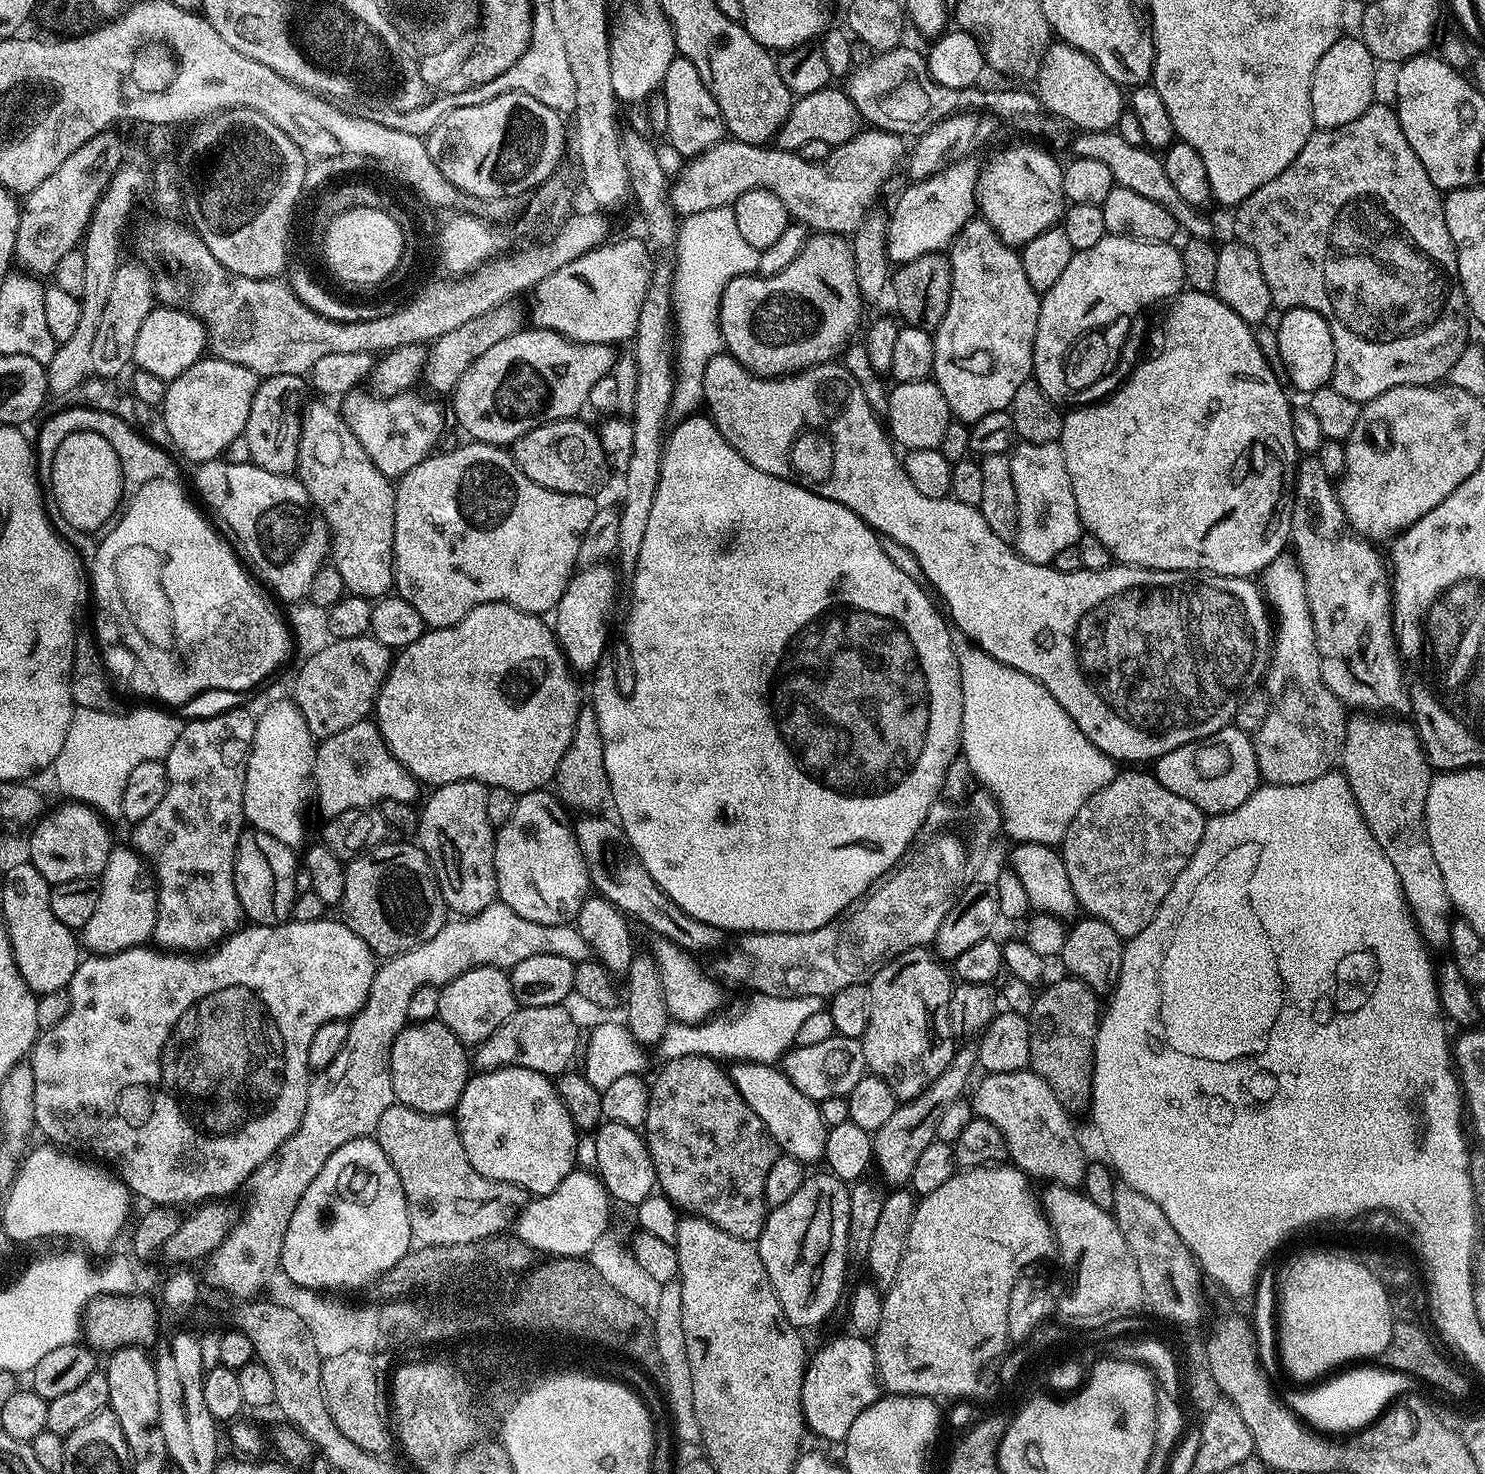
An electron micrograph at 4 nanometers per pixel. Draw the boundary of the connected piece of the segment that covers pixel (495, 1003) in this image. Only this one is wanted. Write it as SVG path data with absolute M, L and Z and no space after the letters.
M470 968L440 988L436 1015L466 1046L479 1046L517 1010L511 975L502 968Z

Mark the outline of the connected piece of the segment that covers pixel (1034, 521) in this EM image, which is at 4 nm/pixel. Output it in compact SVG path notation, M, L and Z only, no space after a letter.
M1017 443L1010 453L1010 461L1012 466L1012 482L1014 484L1014 494L1016 495L1016 519L1014 521L1014 533L1016 532L1016 540L1014 539L1014 547L1025 560L1034 562L1035 564L1051 565L1054 558L1058 558L1058 553L1061 550L1066 550L1066 546L1074 546L1076 541L1082 535L1082 525L1080 515L1078 514L1078 502L1074 498L1074 490L1070 486L1070 474L1066 470L1066 462L1064 455L1060 449L1059 443L1054 444L1025 444Z

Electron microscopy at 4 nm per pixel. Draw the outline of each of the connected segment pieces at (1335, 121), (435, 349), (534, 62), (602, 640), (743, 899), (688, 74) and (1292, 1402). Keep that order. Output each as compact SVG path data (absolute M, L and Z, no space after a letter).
M1341 35L1339 40L1318 58L1318 66L1314 66L1314 78L1310 90L1312 103L1312 122L1317 129L1346 126L1346 122L1354 122L1374 102L1372 96L1376 92L1377 61L1364 45L1363 39L1355 35Z
M505 302L496 308L486 310L486 314L478 314L478 318L470 318L470 322L462 322L454 330L442 334L431 345L430 355L427 363L424 364L423 379L438 392L451 394L456 390L456 383L460 376L469 368L490 346L502 342L502 338L510 338L514 334L523 332L526 327L524 321L524 308L515 302Z
M537 3L534 8L534 27L532 38L527 50L500 76L483 81L476 89L464 91L456 98L458 107L462 105L480 105L501 92L521 92L530 94L530 98L538 98L542 106L550 106L555 112L572 114L576 111L576 90L574 88L574 73L570 71L570 58L566 58L566 45L562 43L562 34L558 34L558 26L554 26L551 7L547 3Z
M600 562L595 566L584 566L573 575L572 581L566 586L562 598L556 604L554 617L555 637L564 643L568 650L568 661L578 672L591 673L593 669L601 663L604 656L604 647L608 644L608 623L612 620L612 607L616 604L616 572L612 568L607 568L607 563Z
M698 414L681 421L681 425L673 430L669 440L667 437L662 448L660 481L656 487L660 500L654 500L650 506L650 522L646 522L646 538L642 538L642 550L634 565L636 573L632 576L632 605L629 606L628 617L624 620L624 644L628 647L628 656L632 659L632 672L636 675L636 681L632 684L632 693L623 696L620 692L608 692L608 672L604 666L600 666L595 669L591 677L593 680L590 706L598 718L598 730L602 730L606 774L610 778L612 791L611 803L614 808L616 804L615 815L618 817L623 839L629 840L627 843L631 851L644 863L650 878L658 882L660 889L691 916L710 922L711 925L716 925L729 933L813 932L818 930L818 926L826 926L826 922L841 915L845 908L849 908L855 900L860 899L881 876L887 876L903 860L904 853L911 848L916 838L916 833L925 827L929 819L928 811L931 810L936 796L938 800L941 795L946 770L950 762L956 760L962 748L960 743L962 678L958 670L956 651L952 645L953 629L945 613L938 607L937 601L931 595L928 597L924 593L925 585L919 580L910 578L910 574L902 574L902 570L898 570L898 566L890 562L890 558L880 545L881 537L859 516L830 498L822 498L813 489L803 488L799 482L793 482L791 479L783 480L758 470L753 464L746 462L746 458L742 458L742 454L738 454L738 450L732 447L731 443L720 444L720 439L725 433L719 427L713 432L704 432L704 423L708 420L707 415Z
M677 55L666 69L666 78L662 85L666 94L666 140L680 152L684 158L693 158L707 148L725 139L726 129L722 110L714 102L714 94L702 82L698 66L687 56Z
M1352 1370L1341 1371L1339 1374L1336 1374L1341 1374L1341 1376L1333 1375L1331 1378L1328 1378L1333 1378L1333 1380L1325 1379L1323 1382L1317 1383L1315 1386L1309 1387L1312 1388L1309 1392L1290 1393L1289 1396L1286 1396L1288 1407L1291 1408L1305 1424L1311 1426L1313 1429L1319 1430L1321 1433L1352 1434L1372 1423L1372 1421L1375 1420L1389 1404L1393 1403L1397 1398L1403 1397L1405 1393L1411 1389L1408 1387L1410 1387L1411 1384L1414 1384L1413 1377L1405 1376L1403 1372L1394 1372L1391 1370L1379 1370L1380 1372L1348 1371Z

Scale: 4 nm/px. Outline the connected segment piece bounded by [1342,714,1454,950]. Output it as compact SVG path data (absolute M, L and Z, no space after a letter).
M1362 714L1366 716L1349 715L1348 725L1346 726L1346 742L1342 753L1342 771L1348 778L1348 785L1352 788L1354 798L1360 807L1360 813L1364 816L1364 820L1368 823L1368 829L1374 834L1374 838L1378 842L1378 846L1382 846L1382 850L1386 854L1386 858L1390 858L1390 862L1394 866L1394 870L1398 874L1398 882L1404 891L1404 901L1408 903L1408 908L1412 912L1412 919L1416 922L1416 928L1420 932L1420 939L1424 941L1429 949L1435 948L1447 949L1452 943L1452 925L1454 923L1454 909L1452 899L1446 890L1446 882L1442 878L1442 870L1438 870L1438 862L1434 862L1434 854L1430 850L1430 842L1428 841L1428 833L1424 830L1424 799L1428 793L1428 785L1430 783L1430 761L1424 746L1420 742L1420 734L1416 731L1411 723L1408 724L1404 720L1379 720L1376 714Z

